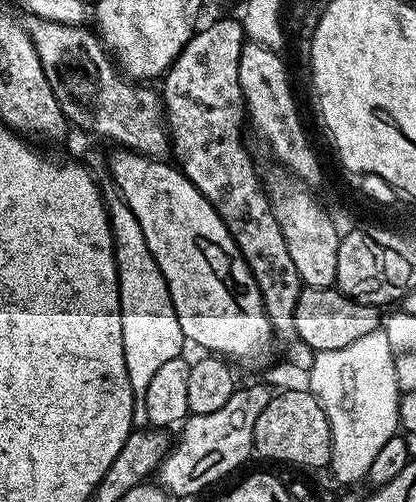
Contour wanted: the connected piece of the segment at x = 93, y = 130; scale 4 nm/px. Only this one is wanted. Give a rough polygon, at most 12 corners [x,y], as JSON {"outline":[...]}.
{"outline":[[24,20],[66,120],[170,150],[162,96],[88,26]]}

